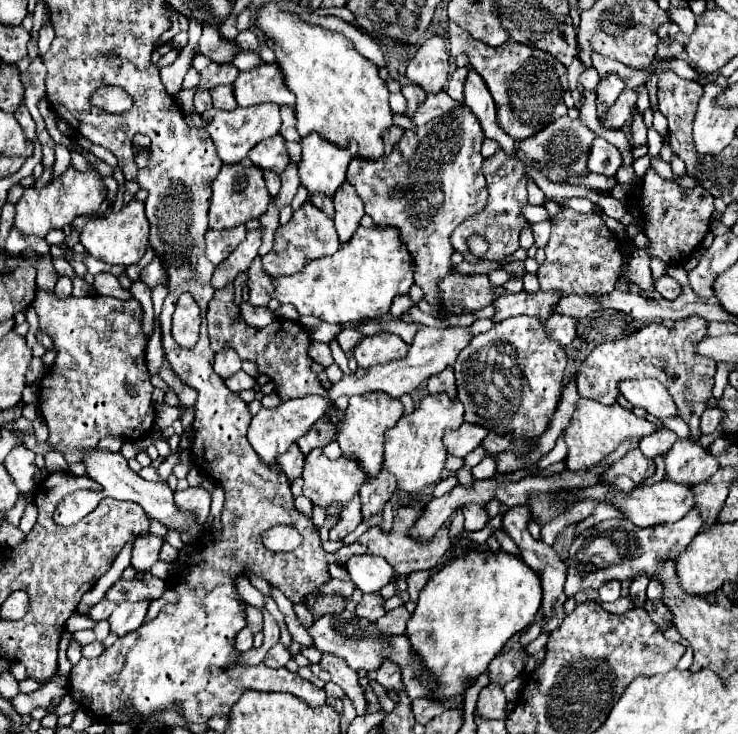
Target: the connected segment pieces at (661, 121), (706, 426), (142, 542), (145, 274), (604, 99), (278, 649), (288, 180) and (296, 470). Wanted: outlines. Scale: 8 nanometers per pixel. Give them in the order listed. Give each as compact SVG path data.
M657 111L655 115L653 115L655 119L653 119L653 129L657 129L657 133L661 135L661 139L663 139L663 143L669 143L669 131L667 131L667 119Z
M707 409L701 415L701 431L703 431L703 435L711 435L717 429L719 421L721 421L721 411L719 409Z
M143 535L137 537L133 543L133 559L131 559L131 567L135 571L149 571L153 563L157 563L159 559L159 549L163 545L161 537L155 535Z
M153 259L139 275L139 281L143 281L149 289L157 287L157 285L165 285L165 271L161 271L161 263L157 263L157 259Z
M609 75L607 79L603 79L599 83L599 87L597 87L597 111L599 111L599 115L603 115L605 111L609 111L609 107L613 107L613 103L623 89L625 89L625 83L617 75Z
M277 643L269 653L267 653L267 657L265 657L265 665L267 667L285 667L285 663L291 659L291 653L281 645L281 643Z
M289 163L289 167L279 175L281 177L281 191L275 197L275 205L277 209L283 209L287 205L291 205L297 189L299 189L299 175L297 175L297 165Z
M297 445L289 447L289 451L285 455L281 455L281 459L279 459L279 465L281 465L281 469L283 469L283 473L287 475L289 481L301 477L303 463L305 463L305 455L301 455Z

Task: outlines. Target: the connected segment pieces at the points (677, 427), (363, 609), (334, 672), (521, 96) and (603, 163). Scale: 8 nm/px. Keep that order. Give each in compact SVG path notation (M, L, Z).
M678 416L676 418L660 419L663 426L676 433L678 438L688 438L690 435L688 425Z
M365 593L365 595L361 597L361 601L357 603L355 613L361 615L361 617L365 617L365 619L369 619L369 621L377 621L379 617L385 615L383 603L385 603L385 601L383 601L377 593Z
M323 655L319 665L321 665L323 671L327 671L331 675L331 681L337 683L347 693L347 697L353 701L353 705L357 709L357 715L363 715L367 703L365 703L363 691L357 683L359 681L357 673L343 659L337 659L335 655Z
M449 23L445 35L449 37L451 55L467 55L469 67L473 67L487 83L497 105L497 123L511 137L525 139L551 121L567 115L567 105L563 101L563 93L567 91L567 67L547 51L513 41L507 41L501 47L491 47L473 39L455 23Z
M595 137L591 151L589 151L589 159L587 159L587 169L593 171L593 173L613 177L621 165L623 163L621 163L619 149L615 145L607 143L605 139Z

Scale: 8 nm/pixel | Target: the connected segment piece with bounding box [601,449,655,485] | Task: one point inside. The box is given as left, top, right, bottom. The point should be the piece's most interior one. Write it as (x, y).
(634, 465)

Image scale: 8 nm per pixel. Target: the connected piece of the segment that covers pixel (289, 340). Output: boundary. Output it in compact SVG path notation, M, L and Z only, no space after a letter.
M229 285L225 291L217 291L213 299L209 301L209 311L207 311L207 323L209 323L209 339L211 339L211 349L215 353L225 351L233 347L237 355L243 361L255 363L259 375L269 377L269 381L275 383L275 391L285 403L285 399L291 399L291 393L319 393L319 395L329 395L329 391L323 387L323 383L317 379L317 373L313 373L311 365L313 359L307 353L309 345L313 343L309 331L301 327L295 321L275 317L271 325L263 329L255 329L245 323L241 317L241 309L235 303L235 287Z

